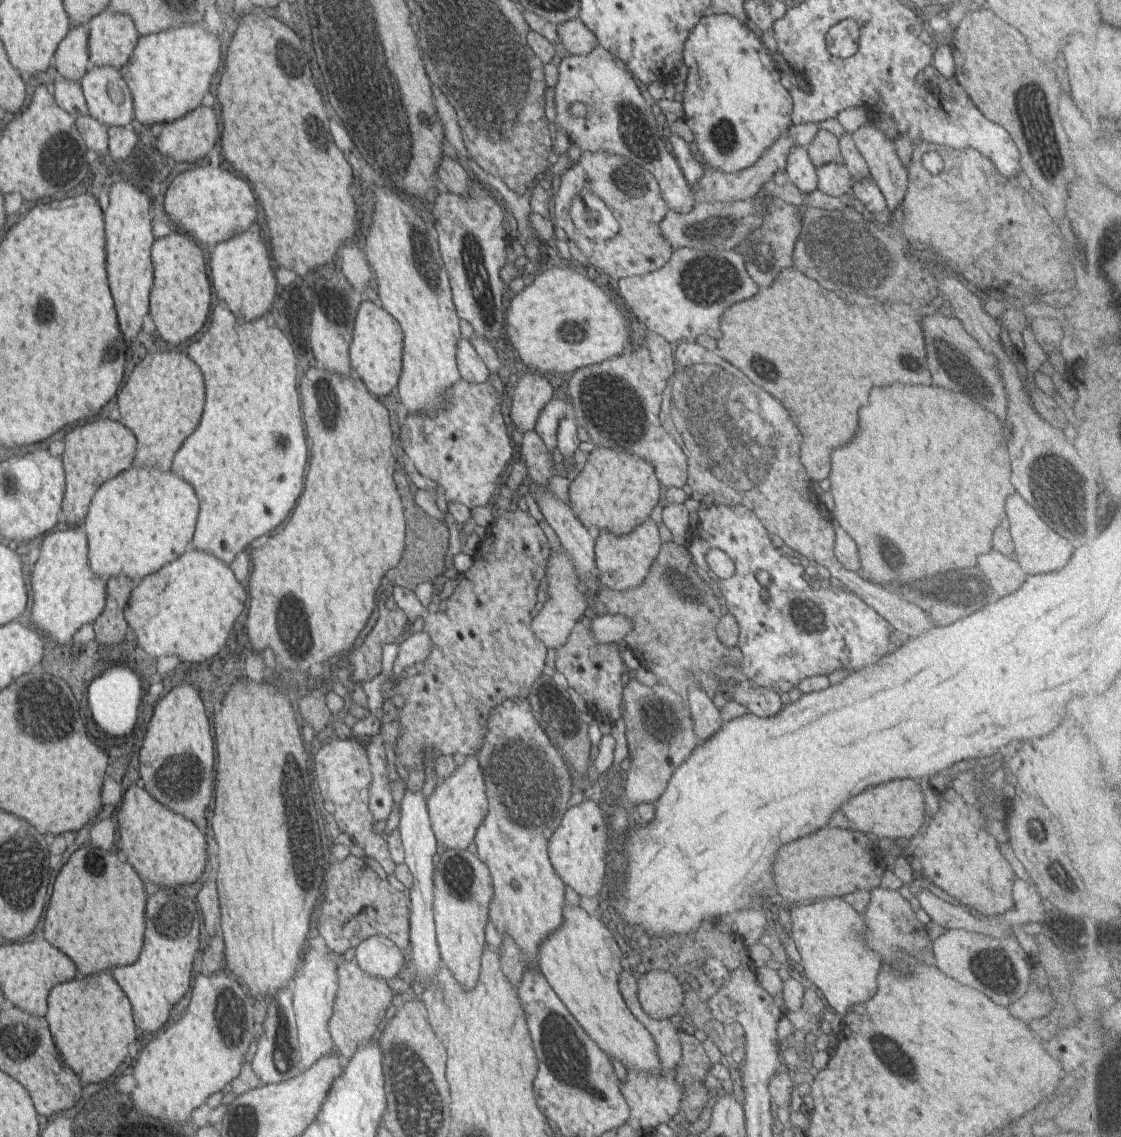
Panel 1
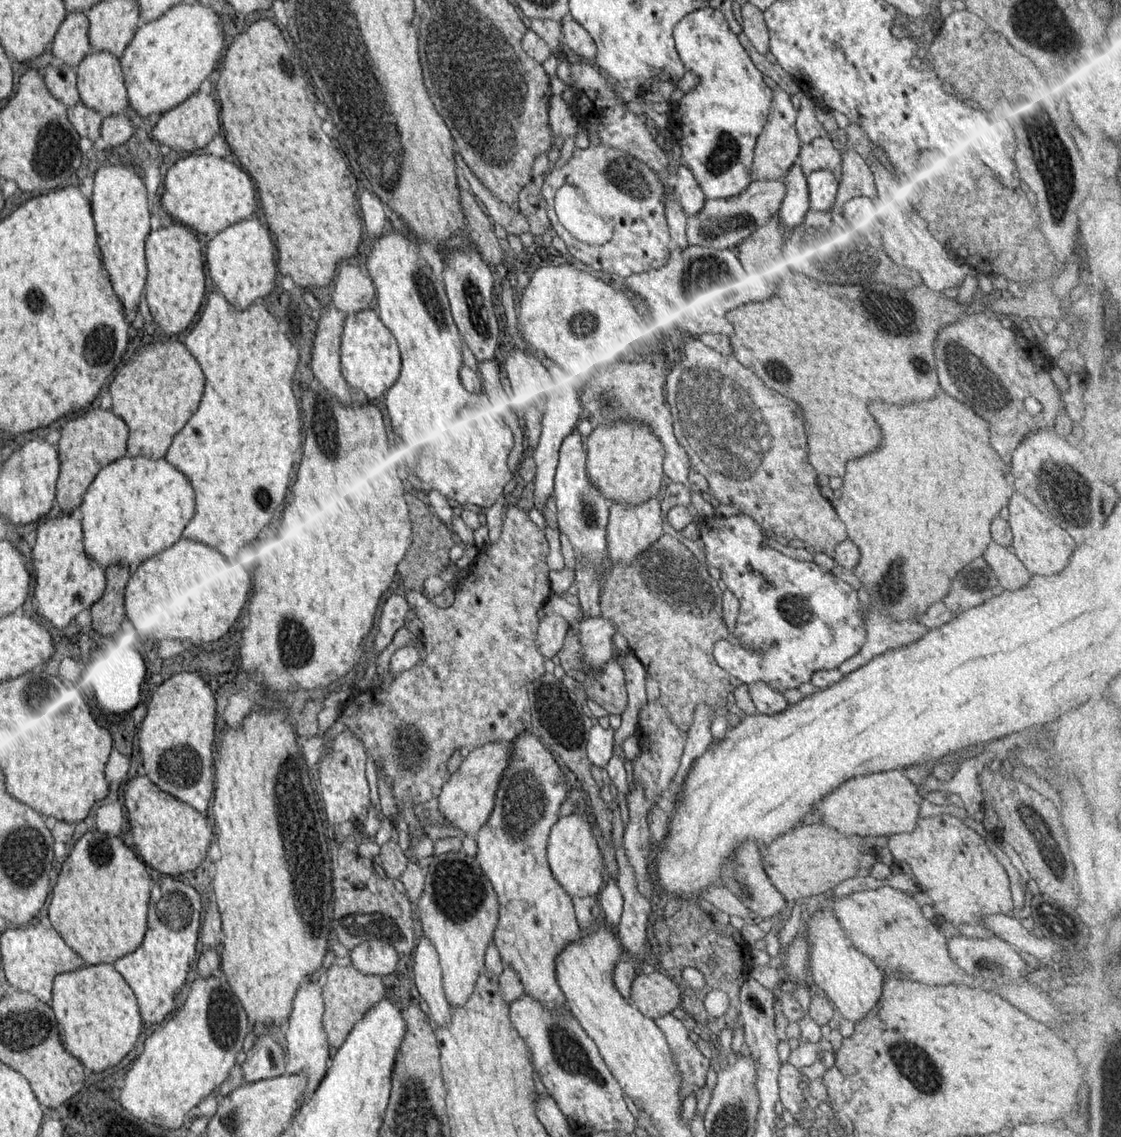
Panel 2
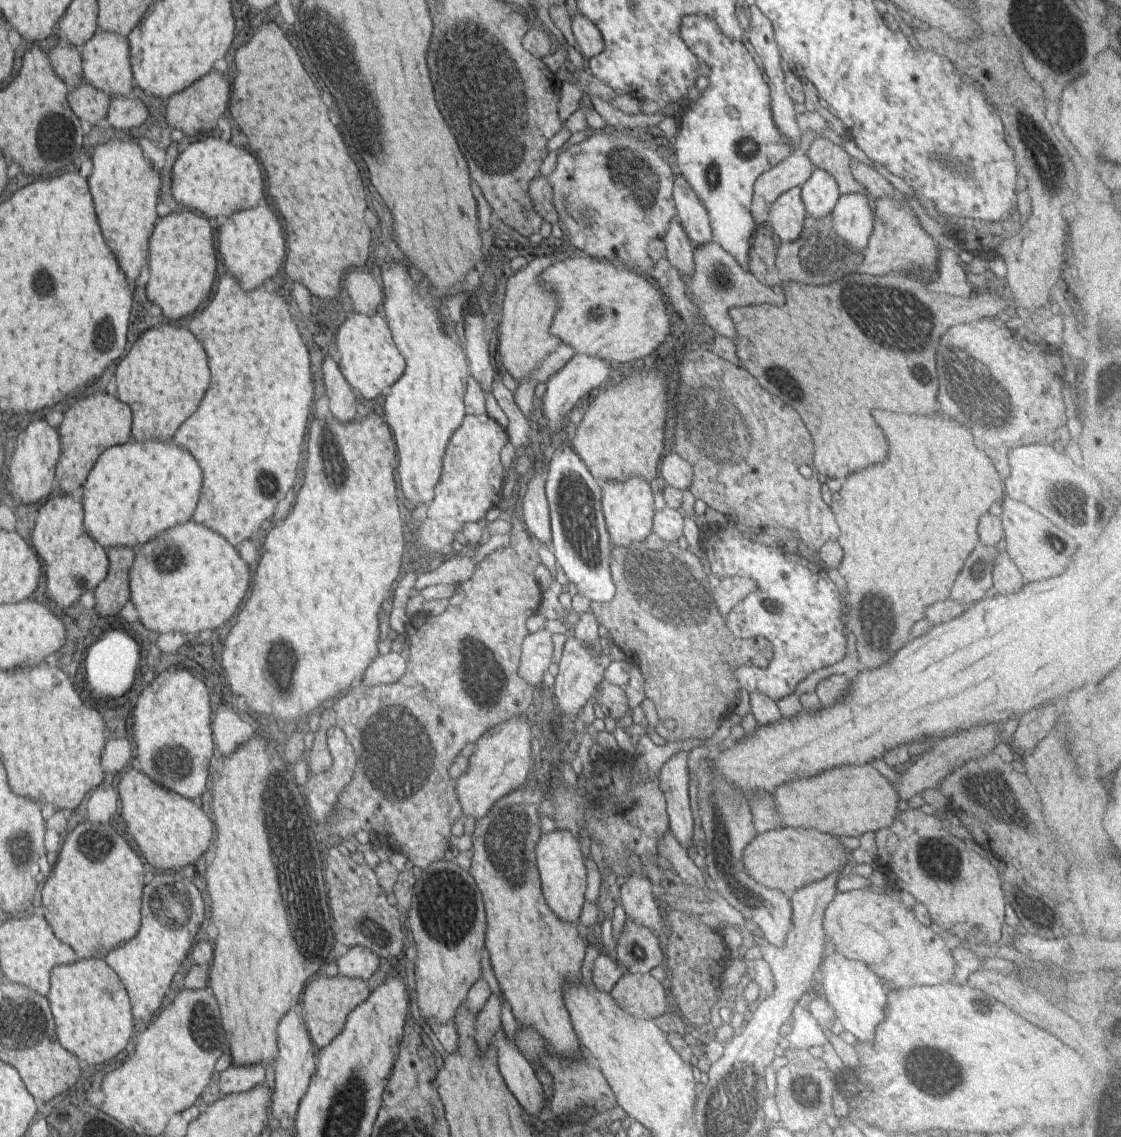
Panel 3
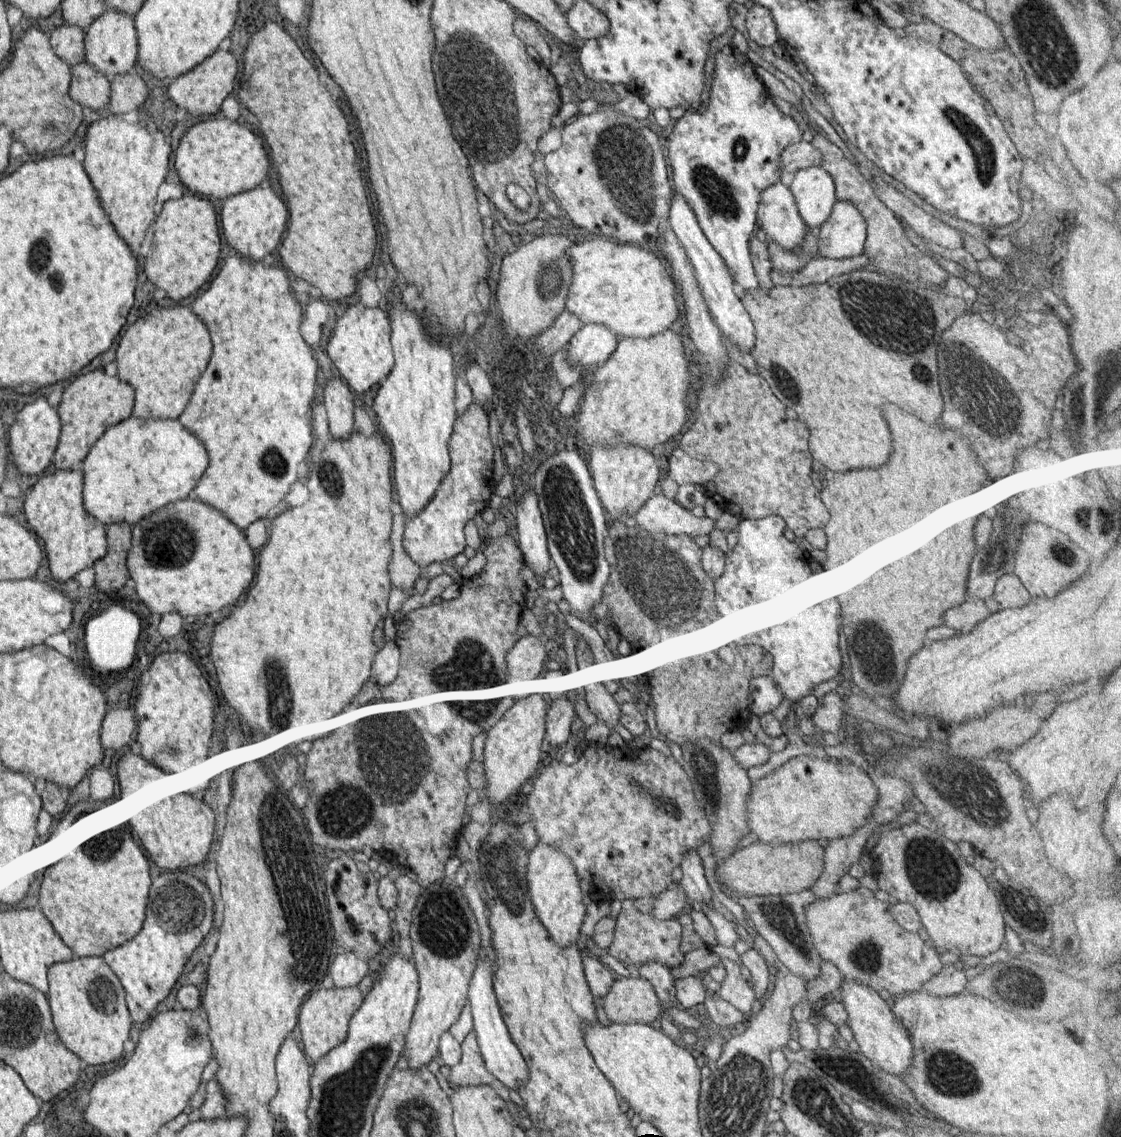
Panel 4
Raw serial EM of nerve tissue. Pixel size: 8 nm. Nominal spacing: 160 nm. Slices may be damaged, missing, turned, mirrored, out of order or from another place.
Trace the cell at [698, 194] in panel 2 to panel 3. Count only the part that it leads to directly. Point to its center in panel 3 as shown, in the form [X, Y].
[694, 216]

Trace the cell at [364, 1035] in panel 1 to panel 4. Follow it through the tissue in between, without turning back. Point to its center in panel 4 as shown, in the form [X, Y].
[324, 1020]

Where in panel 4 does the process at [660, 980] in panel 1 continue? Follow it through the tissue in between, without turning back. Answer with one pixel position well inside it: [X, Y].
[633, 1000]

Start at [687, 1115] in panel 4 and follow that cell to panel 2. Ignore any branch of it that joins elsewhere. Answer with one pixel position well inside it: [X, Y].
[636, 1050]

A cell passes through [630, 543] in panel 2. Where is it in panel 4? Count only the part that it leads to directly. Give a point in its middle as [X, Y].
[625, 478]

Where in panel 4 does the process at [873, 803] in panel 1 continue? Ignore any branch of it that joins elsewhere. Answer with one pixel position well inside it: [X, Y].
[809, 799]

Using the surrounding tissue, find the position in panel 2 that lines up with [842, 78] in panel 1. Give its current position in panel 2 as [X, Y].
[838, 81]

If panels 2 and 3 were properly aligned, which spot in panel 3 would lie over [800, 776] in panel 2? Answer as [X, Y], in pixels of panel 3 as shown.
[796, 779]

